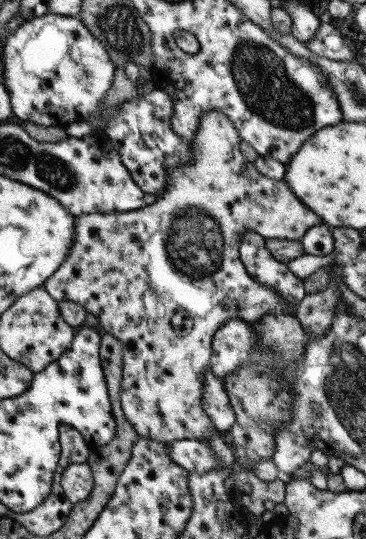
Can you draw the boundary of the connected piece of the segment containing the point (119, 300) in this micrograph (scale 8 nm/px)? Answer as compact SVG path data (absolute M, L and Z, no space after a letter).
M207 111L199 118L199 128L193 136L193 140L187 141L189 145L189 157L191 160L187 164L181 164L173 168L173 172L167 174L165 188L161 194L155 195L155 201L151 205L144 205L143 208L127 211L114 215L101 214L99 212L81 214L74 216L75 227L69 253L65 255L63 263L57 267L51 276L42 284L43 289L49 296L57 302L71 301L81 305L87 312L98 318L99 325L103 332L109 333L121 343L121 382L119 382L119 406L125 419L133 425L135 433L139 437L149 437L156 442L166 442L171 444L175 440L197 440L207 441L215 429L209 417L205 415L201 407L201 394L203 394L203 382L205 381L205 370L209 368L209 358L211 356L211 336L219 326L223 326L227 320L237 318L245 322L255 322L263 314L283 313L285 299L275 291L269 290L263 283L257 283L253 277L245 270L243 263L238 256L238 240L245 229L249 229L265 238L279 238L283 240L300 241L302 234L313 225L321 224L321 220L313 214L299 200L293 196L293 192L287 188L287 184L282 180L275 181L260 174L253 163L246 161L239 150L239 136L233 124L227 120L225 114L221 112Z

